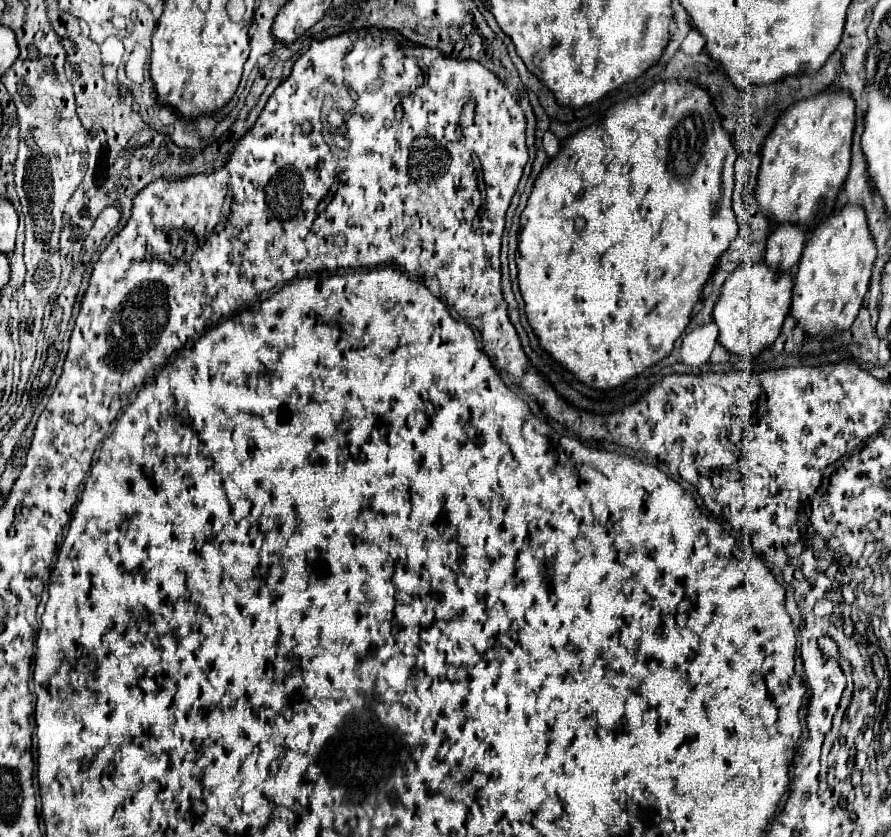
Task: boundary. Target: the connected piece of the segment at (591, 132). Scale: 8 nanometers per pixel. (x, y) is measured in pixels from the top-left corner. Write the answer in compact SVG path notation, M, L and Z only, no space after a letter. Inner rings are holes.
M656 82L650 90L646 90L644 94L640 94L640 96L636 96L636 98L630 98L630 100L626 100L622 106L618 104L618 108L614 106L614 108L610 108L610 116L606 116L598 126L592 126L592 128L586 128L586 130L580 130L580 132L576 132L574 136L570 136L566 142L564 142L564 146L562 146L562 150L560 150L560 154L556 156L556 158L552 158L550 162L548 162L548 166L540 172L540 176L536 178L536 182L534 182L534 188L532 188L532 194L530 194L530 198L528 198L528 204L526 204L526 208L522 210L522 214L520 214L520 238L518 238L518 252L516 252L516 264L518 264L518 282L520 282L520 292L522 292L522 300L524 300L524 306L526 306L526 318L528 318L528 322L530 322L530 326L532 326L532 330L534 330L534 334L538 336L538 342L540 342L540 346L562 366L562 368L566 368L568 372L572 372L574 374L574 378L578 380L578 382L582 382L582 384L586 384L586 386L590 386L590 388L594 388L594 390L600 390L600 392L606 392L606 390L612 390L612 388L618 388L618 386L622 386L624 382L628 382L630 378L636 378L638 374L642 374L648 366L654 366L656 362L660 362L662 358L666 358L666 356L670 356L670 352L672 352L672 348L674 348L674 342L680 338L680 334L686 330L686 326L690 324L690 318L692 318L692 310L694 310L694 306L696 306L696 302L700 300L700 296L702 296L702 288L704 288L704 284L708 282L708 278L710 278L710 274L712 274L712 270L716 268L716 262L718 262L718 258L720 258L720 254L730 246L730 242L736 238L736 216L734 216L734 212L732 212L732 190L734 190L734 162L736 162L736 150L734 150L734 146L732 146L732 140L730 140L730 134L722 128L722 124L720 124L720 116L716 114L716 110L714 110L714 106L712 106L712 102L710 102L710 98L708 98L708 94L706 94L706 90L702 90L700 86L696 86L696 84L690 84L690 82L686 82L686 84L680 84L680 82Z

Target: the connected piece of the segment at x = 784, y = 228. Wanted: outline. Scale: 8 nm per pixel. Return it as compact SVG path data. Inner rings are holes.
M780 224L776 230L770 234L768 244L766 244L766 264L772 270L780 272L790 272L800 256L802 248L806 242L806 228L798 224Z

